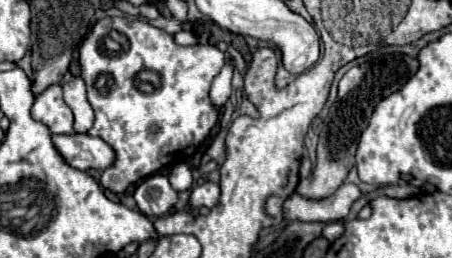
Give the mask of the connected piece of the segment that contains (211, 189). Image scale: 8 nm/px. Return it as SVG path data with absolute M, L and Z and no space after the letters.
M206 181L206 183L192 189L190 205L194 205L194 207L206 205L206 207L212 209L218 203L218 199L220 199L220 185L212 183L212 181Z

